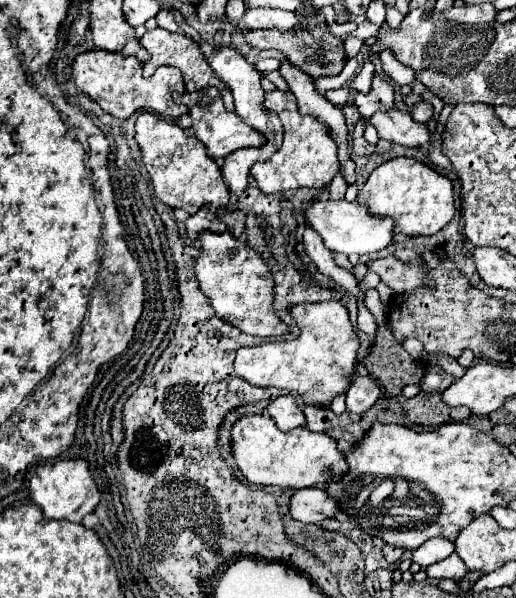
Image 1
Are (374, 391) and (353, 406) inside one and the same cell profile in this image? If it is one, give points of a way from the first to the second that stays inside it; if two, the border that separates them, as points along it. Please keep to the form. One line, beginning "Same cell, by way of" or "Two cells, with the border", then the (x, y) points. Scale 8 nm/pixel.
Same cell, by way of (359, 407)

